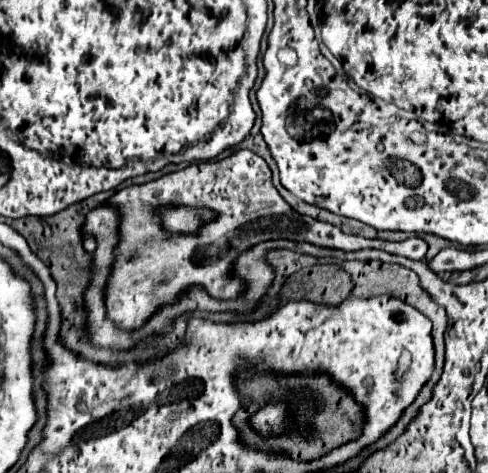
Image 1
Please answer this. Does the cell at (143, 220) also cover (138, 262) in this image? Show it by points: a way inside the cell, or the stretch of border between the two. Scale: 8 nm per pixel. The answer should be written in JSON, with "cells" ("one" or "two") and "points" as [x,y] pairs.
{"cells":"one","points":[[140,241]]}

